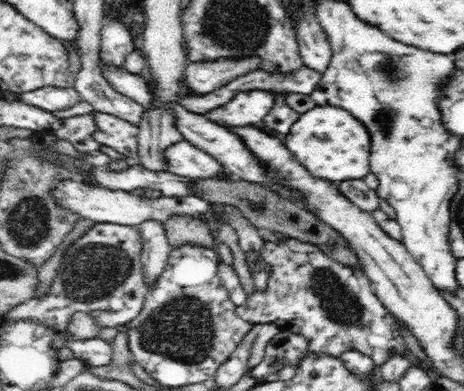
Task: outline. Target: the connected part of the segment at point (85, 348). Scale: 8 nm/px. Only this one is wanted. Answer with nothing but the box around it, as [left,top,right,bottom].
[53,337,113,369]

